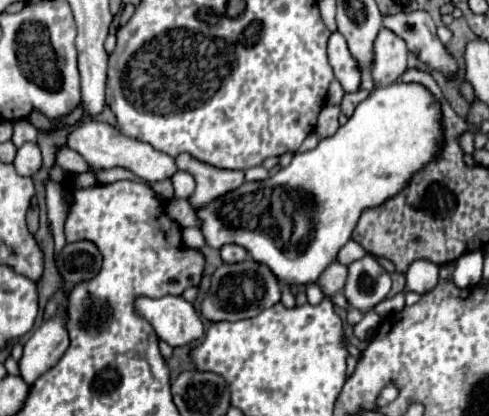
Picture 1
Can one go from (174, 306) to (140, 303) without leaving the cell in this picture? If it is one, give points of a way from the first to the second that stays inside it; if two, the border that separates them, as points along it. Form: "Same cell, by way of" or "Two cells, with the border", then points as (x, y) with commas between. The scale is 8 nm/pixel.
Same cell, by way of (157, 306)

